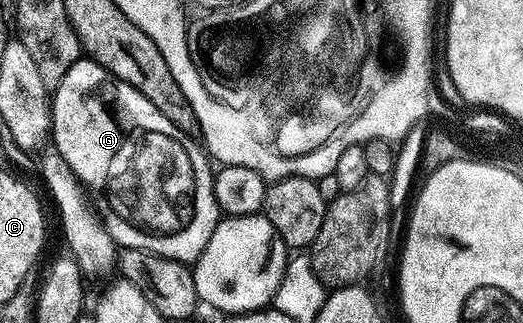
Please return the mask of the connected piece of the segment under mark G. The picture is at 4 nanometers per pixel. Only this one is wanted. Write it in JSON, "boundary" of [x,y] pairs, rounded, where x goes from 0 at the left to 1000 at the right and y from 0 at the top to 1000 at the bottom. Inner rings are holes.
{"boundary":[[[161,173],[128,211],[128,235],[120,235],[109,276],[99,282],[98,350],[99,449],[109,449],[103,452],[107,474],[128,495],[136,533],[174,604],[176,635],[197,669],[201,703],[226,765],[287,774],[337,811],[375,814],[419,684],[407,591],[411,526],[400,517],[402,492],[386,443],[319,372],[319,359],[312,359],[281,297],[250,272],[250,260],[224,251],[189,195]]]}

